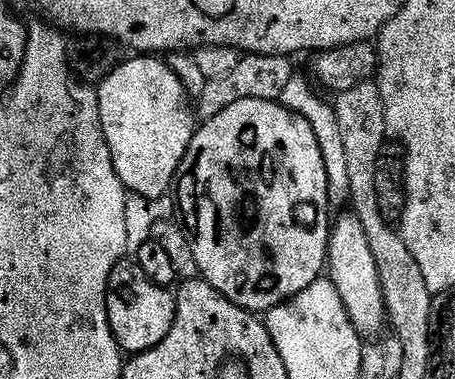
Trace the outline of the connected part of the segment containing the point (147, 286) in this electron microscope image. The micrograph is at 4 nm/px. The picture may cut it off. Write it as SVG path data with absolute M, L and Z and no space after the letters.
M131 265L128 271L121 271L118 274L112 273L107 282L105 316L111 326L110 338L117 344L120 352L134 357L165 341L169 329L173 329L175 295L168 288L157 286L138 266Z

